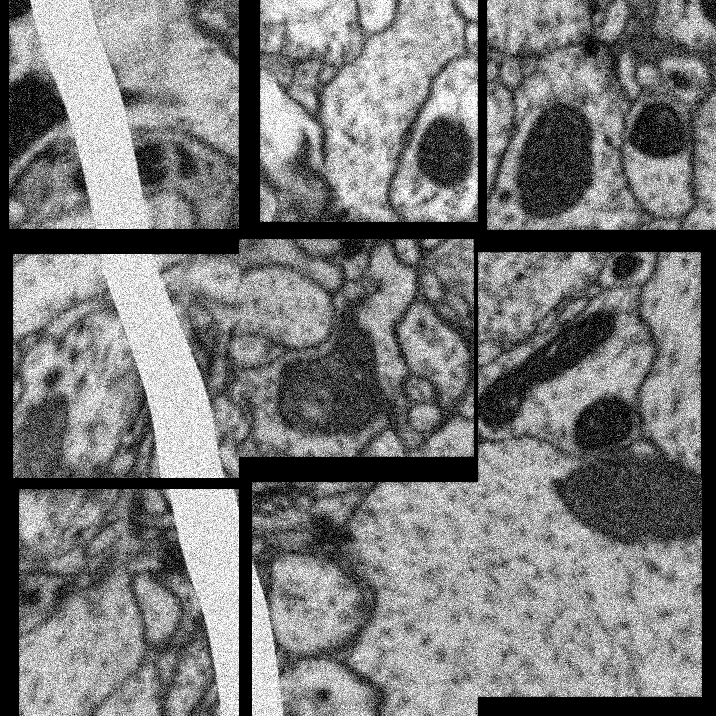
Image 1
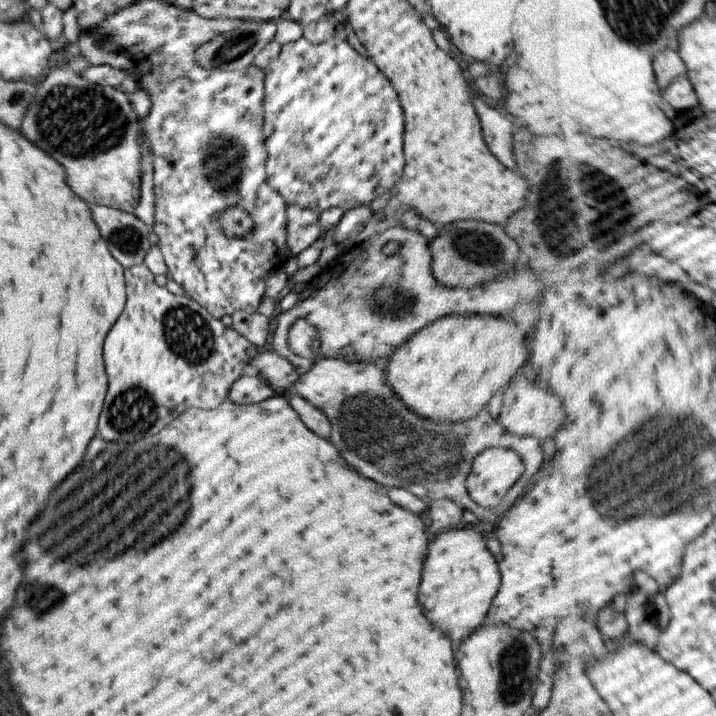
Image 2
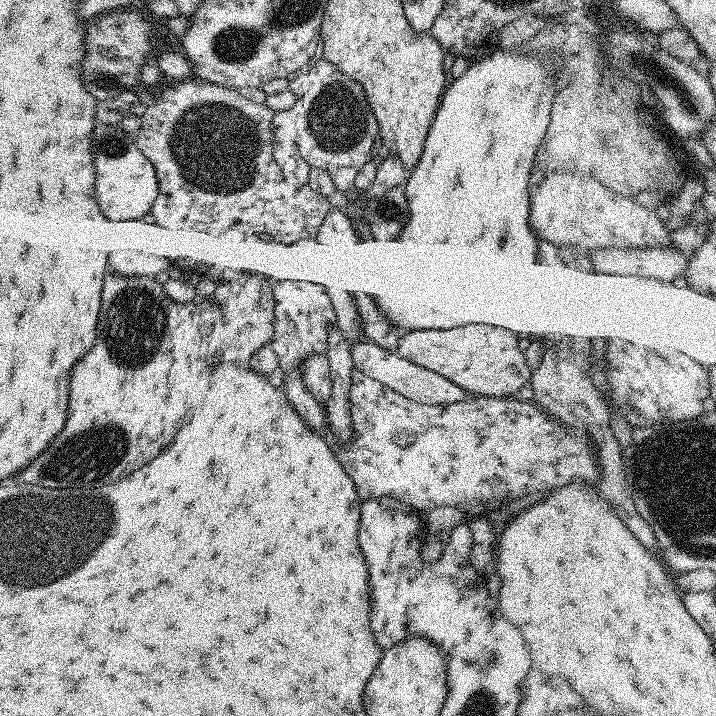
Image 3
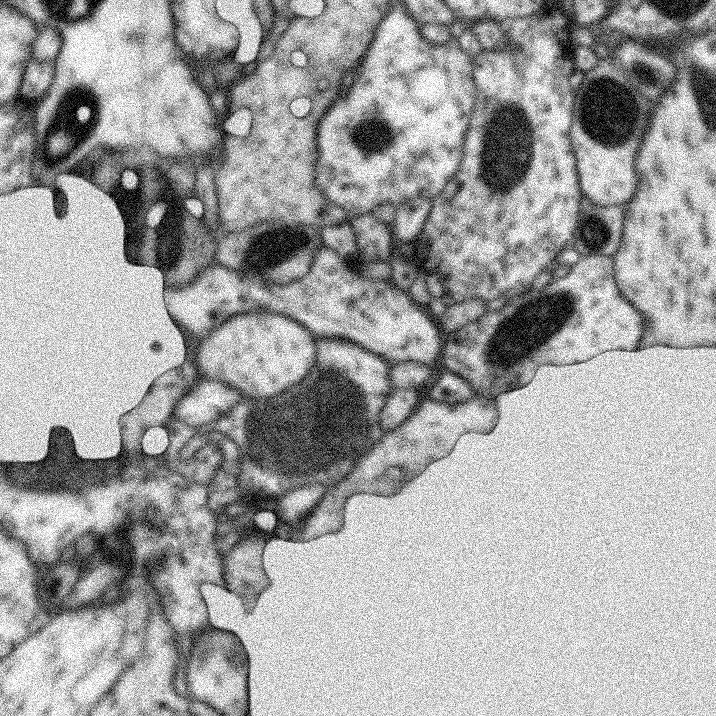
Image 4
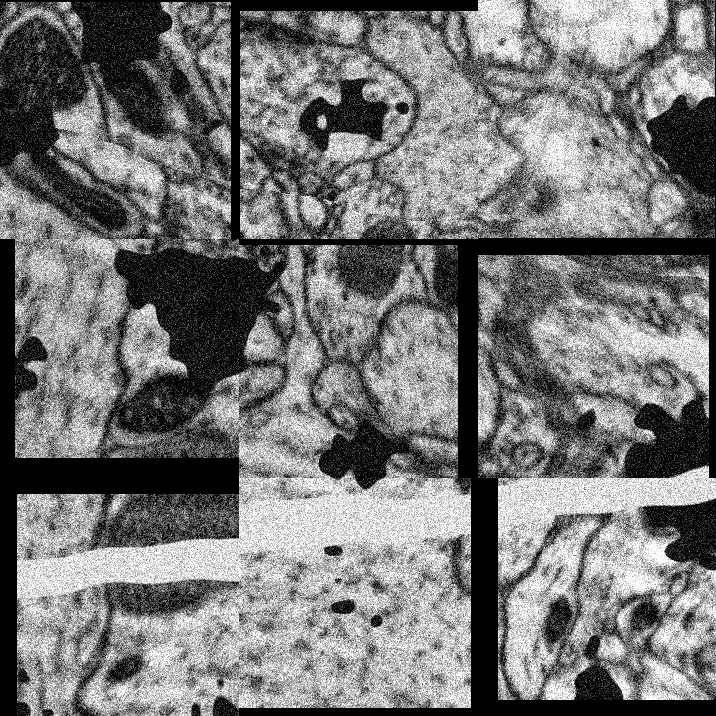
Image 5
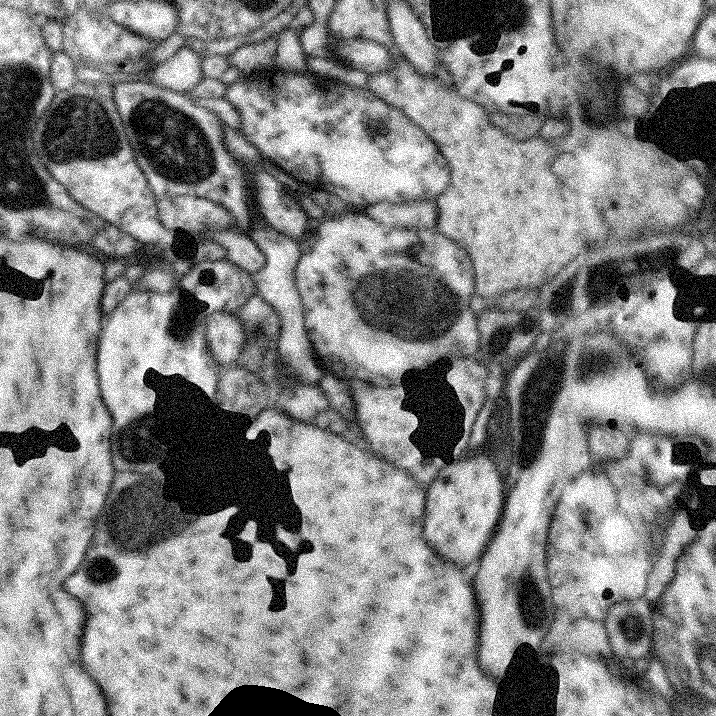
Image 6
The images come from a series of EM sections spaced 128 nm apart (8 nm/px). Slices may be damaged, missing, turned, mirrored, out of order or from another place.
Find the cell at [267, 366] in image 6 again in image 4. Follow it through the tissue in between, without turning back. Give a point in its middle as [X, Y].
[464, 312]

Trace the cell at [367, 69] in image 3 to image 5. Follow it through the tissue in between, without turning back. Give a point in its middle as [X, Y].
[454, 176]

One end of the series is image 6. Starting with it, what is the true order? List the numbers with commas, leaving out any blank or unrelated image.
6, 5, 2, 4, 1, 3

